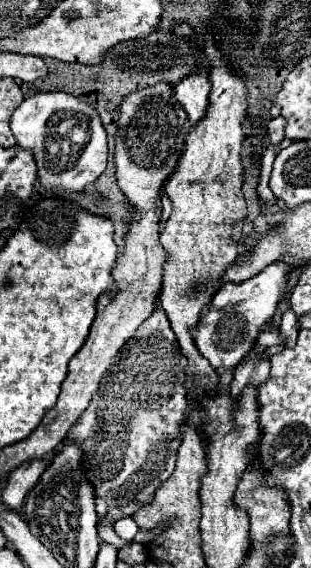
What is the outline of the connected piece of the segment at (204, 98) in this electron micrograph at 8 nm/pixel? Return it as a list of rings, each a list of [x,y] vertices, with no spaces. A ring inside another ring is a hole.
[[[206,73],[190,75],[182,79],[182,83],[174,85],[176,99],[182,103],[190,125],[196,125],[202,115],[206,115],[210,105],[210,81]]]

